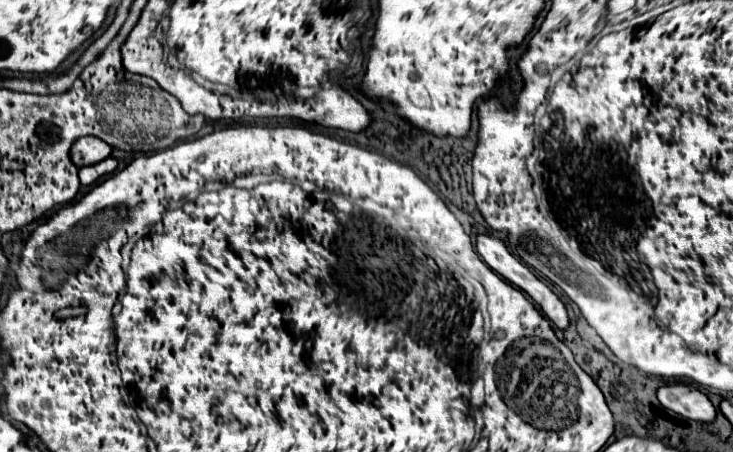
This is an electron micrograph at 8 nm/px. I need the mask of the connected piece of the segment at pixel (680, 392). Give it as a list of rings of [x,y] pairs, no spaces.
[[[686,383],[662,385],[658,387],[656,395],[662,407],[682,415],[684,419],[710,423],[716,417],[716,409],[712,407],[710,399],[694,385],[686,385]]]

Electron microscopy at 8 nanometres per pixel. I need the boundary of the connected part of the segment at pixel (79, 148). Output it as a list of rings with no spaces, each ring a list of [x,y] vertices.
[[[80,137],[74,141],[70,149],[70,159],[76,167],[86,167],[106,159],[110,153],[112,153],[112,147],[106,145],[104,141],[96,137]]]

